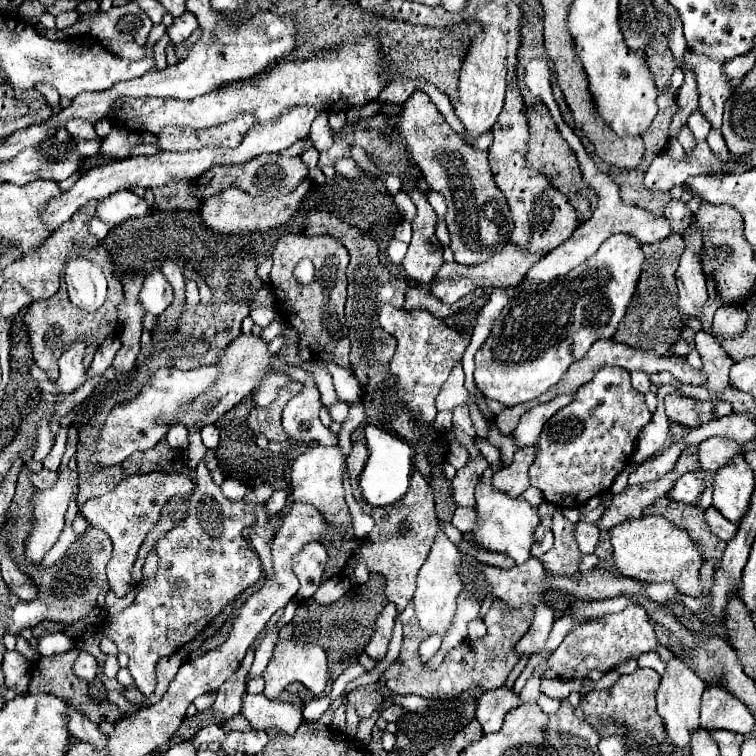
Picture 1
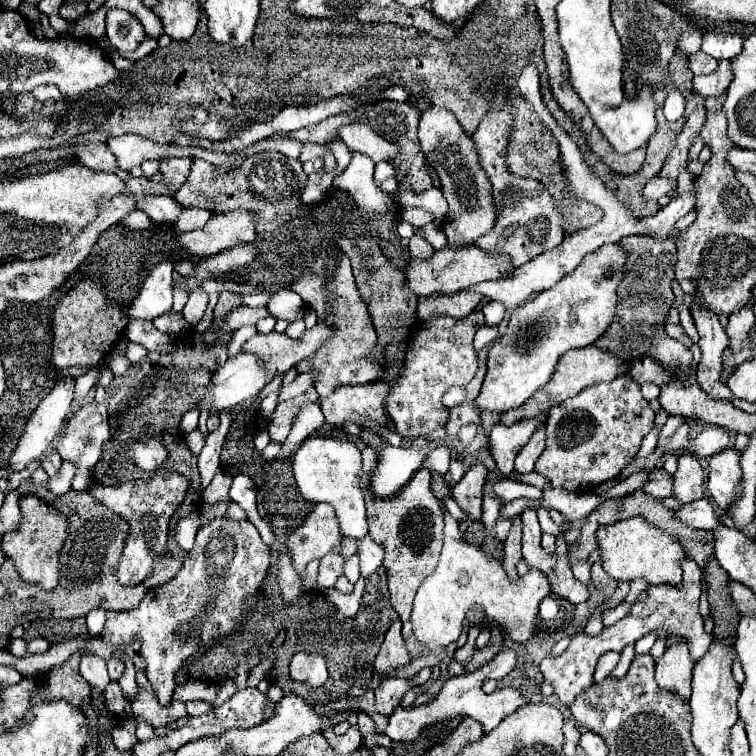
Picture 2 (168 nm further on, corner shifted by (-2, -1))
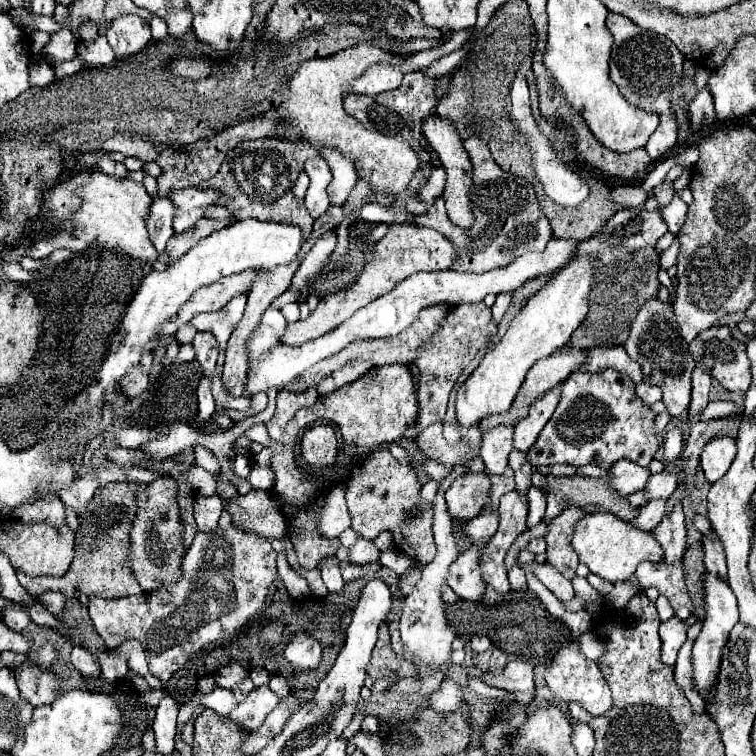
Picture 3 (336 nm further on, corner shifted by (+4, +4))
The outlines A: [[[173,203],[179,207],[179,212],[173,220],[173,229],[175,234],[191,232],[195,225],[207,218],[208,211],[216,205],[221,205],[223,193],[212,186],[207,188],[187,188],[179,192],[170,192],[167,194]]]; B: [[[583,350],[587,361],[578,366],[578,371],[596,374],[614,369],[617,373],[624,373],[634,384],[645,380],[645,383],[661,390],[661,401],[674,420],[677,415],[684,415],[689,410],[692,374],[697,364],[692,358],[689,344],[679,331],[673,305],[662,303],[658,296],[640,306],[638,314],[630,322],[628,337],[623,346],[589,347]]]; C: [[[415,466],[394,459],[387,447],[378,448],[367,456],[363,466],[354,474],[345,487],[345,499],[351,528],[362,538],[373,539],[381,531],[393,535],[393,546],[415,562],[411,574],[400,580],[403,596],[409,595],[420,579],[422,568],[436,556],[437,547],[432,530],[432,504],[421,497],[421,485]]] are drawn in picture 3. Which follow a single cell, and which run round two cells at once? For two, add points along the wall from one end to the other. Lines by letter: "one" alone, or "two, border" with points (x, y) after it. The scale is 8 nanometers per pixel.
A: one
B: two, border (623, 345), (625, 352), (641, 368), (643, 379)
C: one

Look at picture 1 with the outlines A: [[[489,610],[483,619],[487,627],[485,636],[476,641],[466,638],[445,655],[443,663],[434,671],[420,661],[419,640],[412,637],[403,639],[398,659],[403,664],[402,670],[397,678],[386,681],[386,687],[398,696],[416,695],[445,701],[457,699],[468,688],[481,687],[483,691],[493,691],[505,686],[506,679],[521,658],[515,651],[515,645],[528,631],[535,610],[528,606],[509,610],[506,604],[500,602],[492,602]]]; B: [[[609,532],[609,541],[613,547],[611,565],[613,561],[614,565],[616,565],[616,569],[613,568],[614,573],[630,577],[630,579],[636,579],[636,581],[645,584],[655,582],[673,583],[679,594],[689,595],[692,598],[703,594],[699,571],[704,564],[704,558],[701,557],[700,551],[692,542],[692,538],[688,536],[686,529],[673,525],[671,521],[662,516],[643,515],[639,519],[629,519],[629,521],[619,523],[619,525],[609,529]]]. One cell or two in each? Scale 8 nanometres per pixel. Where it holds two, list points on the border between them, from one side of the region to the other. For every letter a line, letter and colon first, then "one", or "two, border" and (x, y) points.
A: one
B: one

